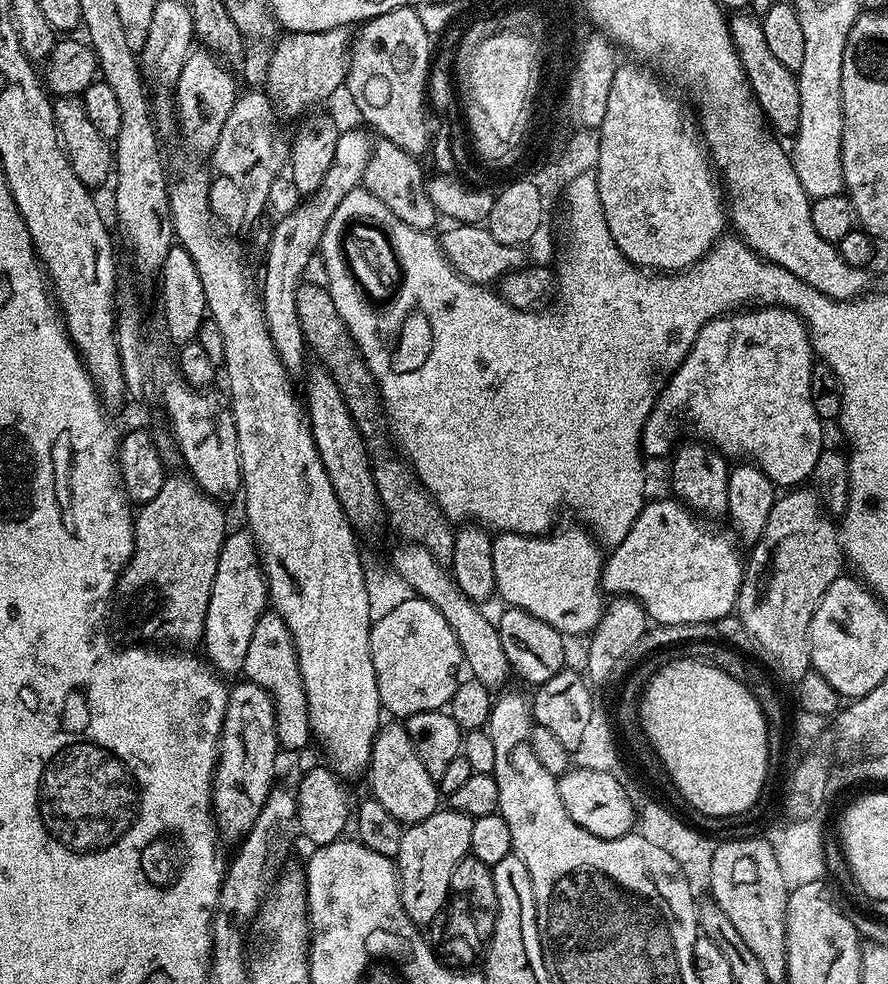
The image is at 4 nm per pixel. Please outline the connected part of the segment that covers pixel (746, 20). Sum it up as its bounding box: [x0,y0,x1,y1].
[728,10,802,137]

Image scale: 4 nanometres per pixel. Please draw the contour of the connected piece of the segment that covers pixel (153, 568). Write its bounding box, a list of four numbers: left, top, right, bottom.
[118,475,230,646]

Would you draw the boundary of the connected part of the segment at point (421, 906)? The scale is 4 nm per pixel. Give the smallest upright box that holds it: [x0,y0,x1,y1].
[394,807,473,926]

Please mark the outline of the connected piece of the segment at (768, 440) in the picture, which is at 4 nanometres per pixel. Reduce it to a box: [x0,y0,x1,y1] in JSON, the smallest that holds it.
[640,306,826,489]

